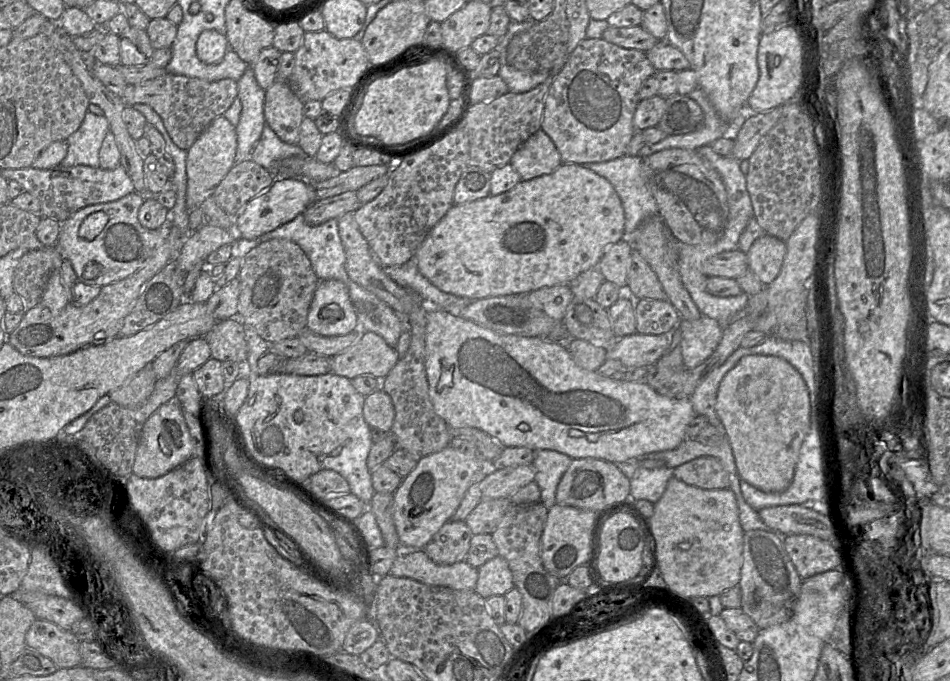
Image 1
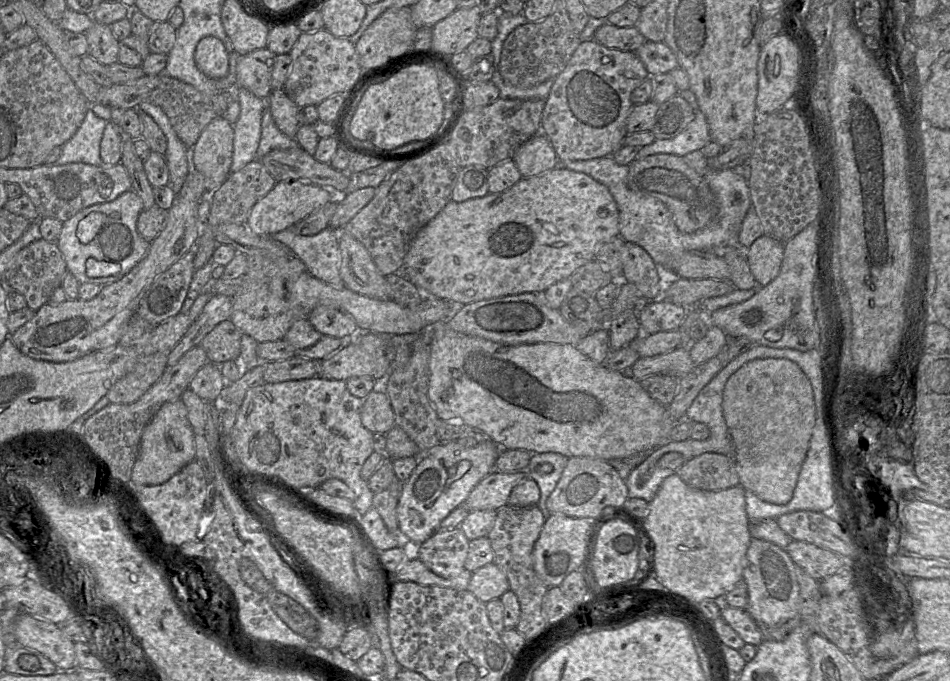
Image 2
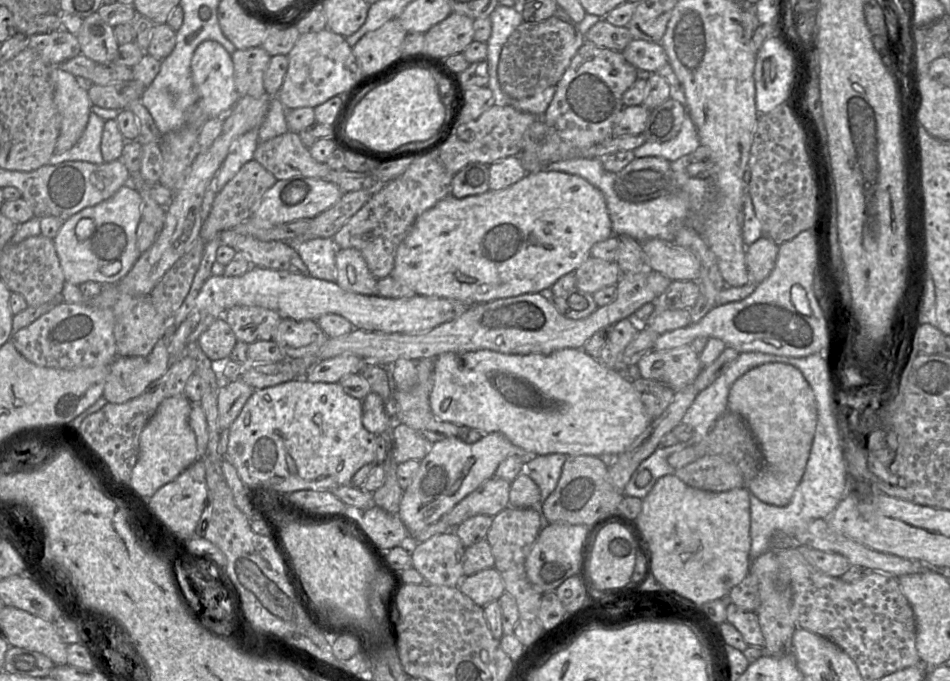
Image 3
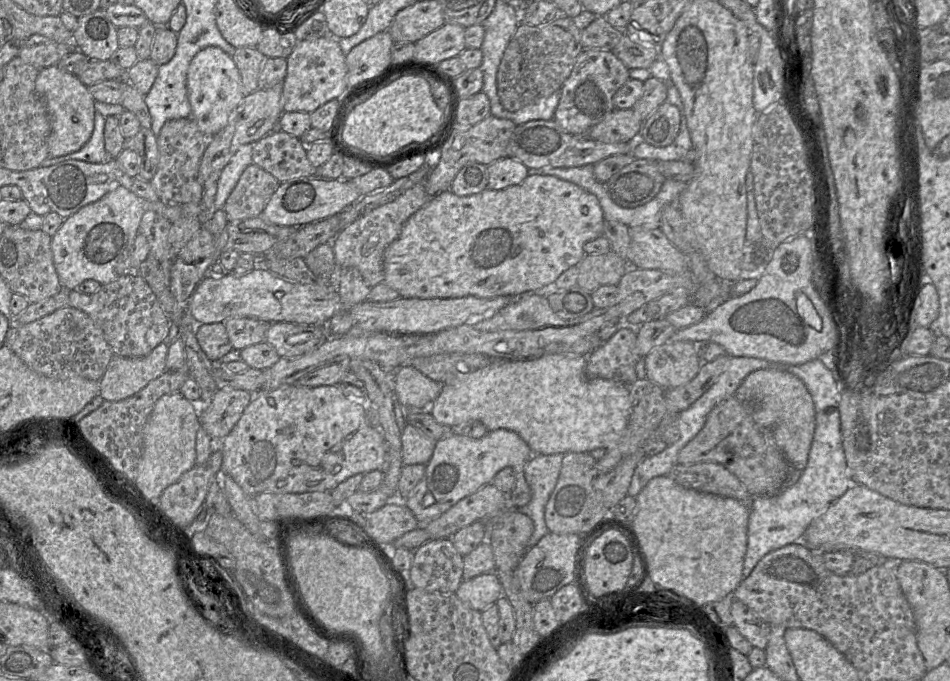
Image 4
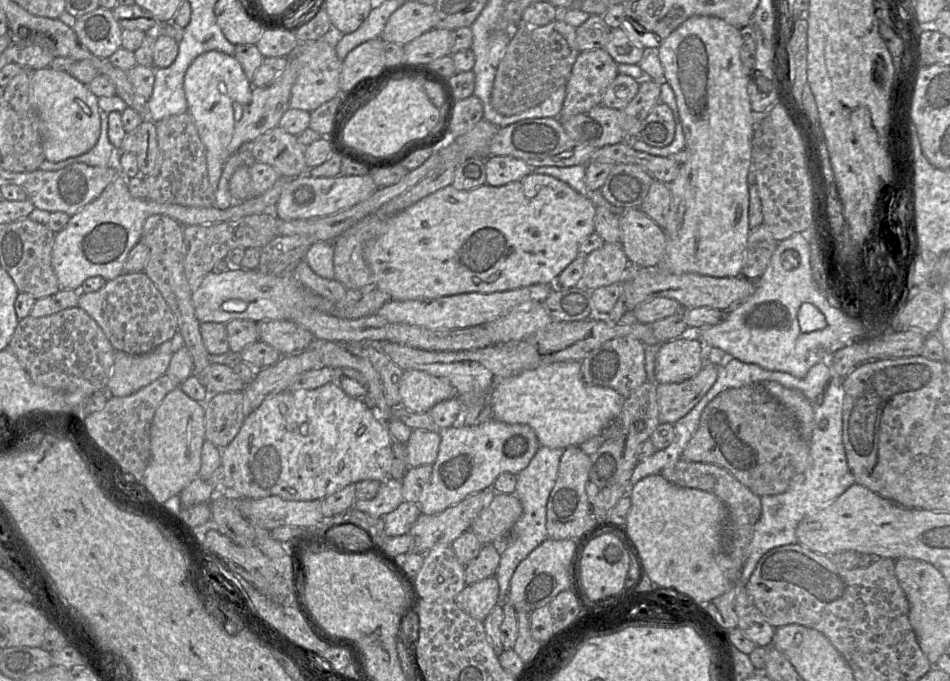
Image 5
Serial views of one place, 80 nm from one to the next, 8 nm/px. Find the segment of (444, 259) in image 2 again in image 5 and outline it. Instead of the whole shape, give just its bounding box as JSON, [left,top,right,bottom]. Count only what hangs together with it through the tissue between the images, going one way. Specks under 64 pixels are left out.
[365,172,595,300]

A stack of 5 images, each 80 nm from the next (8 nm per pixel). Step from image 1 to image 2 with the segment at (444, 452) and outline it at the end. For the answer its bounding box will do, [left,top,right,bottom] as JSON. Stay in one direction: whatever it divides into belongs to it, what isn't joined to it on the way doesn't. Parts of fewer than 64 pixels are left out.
[397,439,501,544]

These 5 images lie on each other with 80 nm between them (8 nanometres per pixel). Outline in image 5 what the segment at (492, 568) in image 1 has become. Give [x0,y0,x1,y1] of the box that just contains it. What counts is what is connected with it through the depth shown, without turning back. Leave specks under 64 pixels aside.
[454,575,499,621]

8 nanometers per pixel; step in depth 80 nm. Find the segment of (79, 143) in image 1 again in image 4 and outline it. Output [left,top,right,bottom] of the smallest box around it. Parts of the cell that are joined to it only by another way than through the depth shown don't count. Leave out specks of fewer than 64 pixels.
[40,112,112,167]

